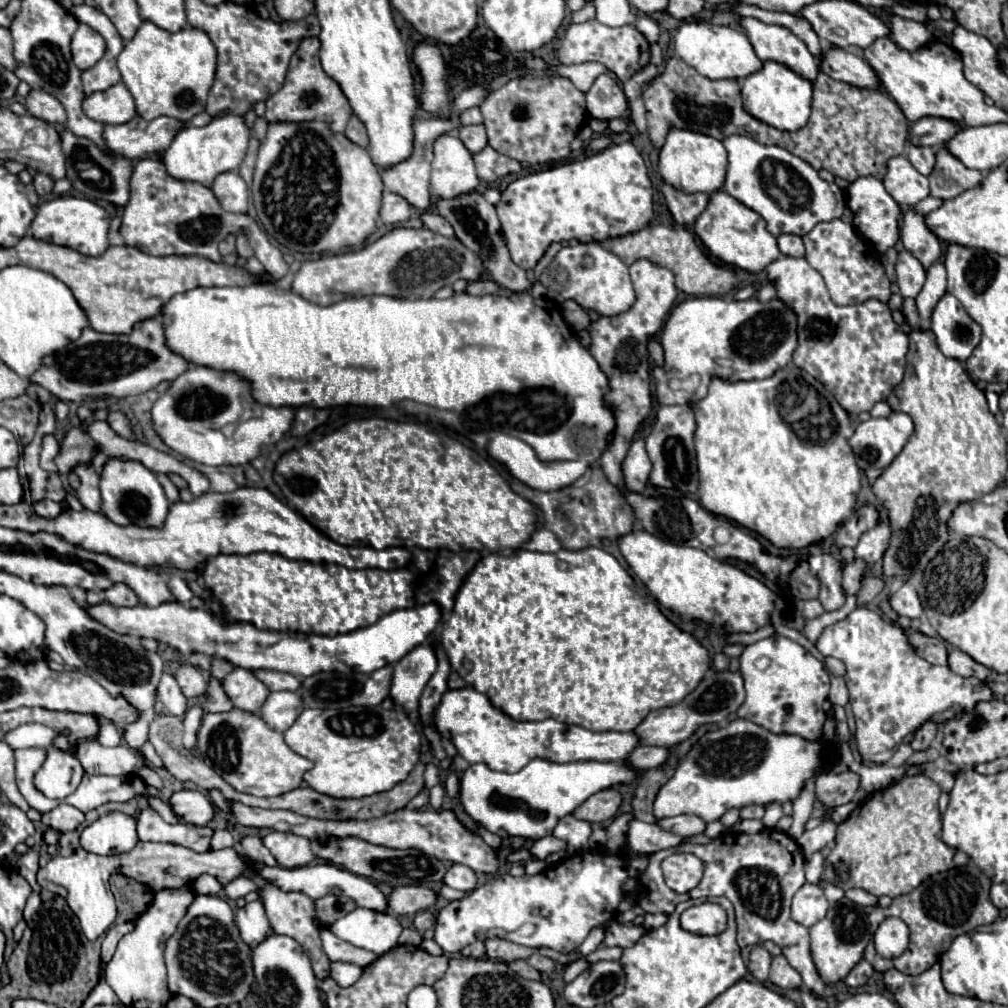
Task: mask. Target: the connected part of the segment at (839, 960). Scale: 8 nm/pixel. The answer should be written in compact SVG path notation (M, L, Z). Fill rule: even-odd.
M847 898L833 904L827 916L809 928L809 934L811 934L813 962L825 984L835 984L843 980L851 972L851 968L863 958L863 950L871 942L867 912Z

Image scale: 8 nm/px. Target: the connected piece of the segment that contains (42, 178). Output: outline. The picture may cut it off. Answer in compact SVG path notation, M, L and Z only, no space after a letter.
M37 174L35 180L33 180L33 186L35 186L35 192L39 194L39 198L51 194L51 188L53 188L53 180L45 174Z

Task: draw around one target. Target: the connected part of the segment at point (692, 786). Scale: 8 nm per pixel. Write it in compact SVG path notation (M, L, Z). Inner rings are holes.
M735 718L727 726L705 732L675 768L675 774L659 790L653 806L657 820L679 814L693 814L705 822L719 820L727 808L773 802L795 802L807 780L831 768L839 754L823 740L807 740L797 734L773 734L763 726Z

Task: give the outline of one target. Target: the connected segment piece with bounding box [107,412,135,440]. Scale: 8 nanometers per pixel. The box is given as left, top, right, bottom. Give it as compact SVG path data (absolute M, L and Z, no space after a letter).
M109 412L107 422L109 422L109 426L111 426L119 436L129 438L129 440L135 440L135 434L133 434L133 430L131 430L129 420L125 418L125 414L121 414L121 412Z

